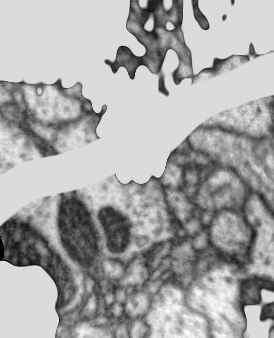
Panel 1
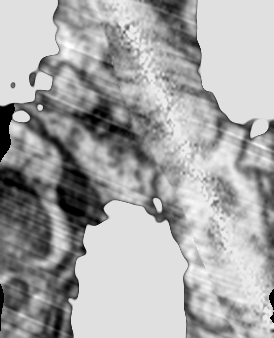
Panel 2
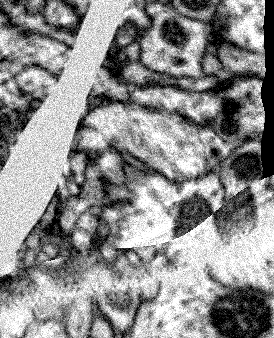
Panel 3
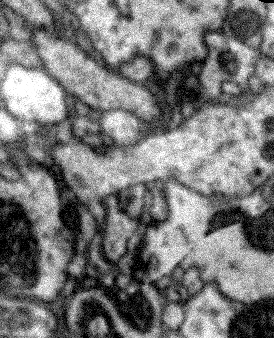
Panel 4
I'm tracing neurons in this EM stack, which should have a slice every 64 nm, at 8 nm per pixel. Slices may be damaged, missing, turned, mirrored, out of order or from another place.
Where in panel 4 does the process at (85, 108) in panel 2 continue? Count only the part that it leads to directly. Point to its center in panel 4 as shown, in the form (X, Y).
(30, 95)

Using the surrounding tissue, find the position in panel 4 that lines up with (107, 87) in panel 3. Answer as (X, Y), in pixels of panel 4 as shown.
(165, 117)

